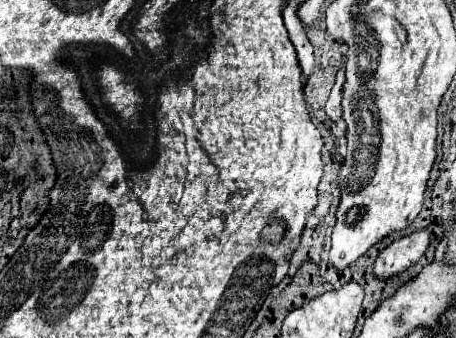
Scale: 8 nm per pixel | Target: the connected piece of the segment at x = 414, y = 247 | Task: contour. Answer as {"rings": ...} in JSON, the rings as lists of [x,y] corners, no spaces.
{"rings":[[[419,230],[413,232],[411,236],[395,240],[391,246],[379,252],[373,266],[373,274],[381,280],[403,274],[425,254],[429,242],[431,242],[431,234],[427,230]]]}

